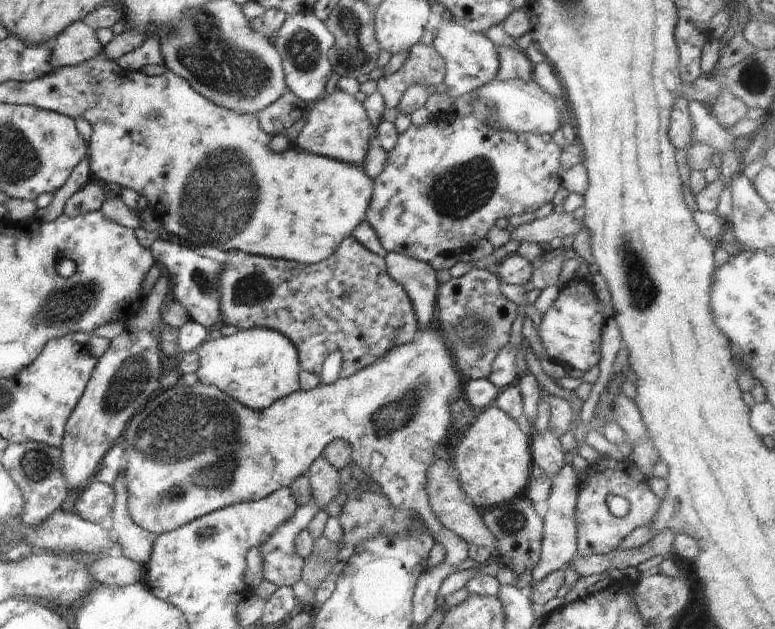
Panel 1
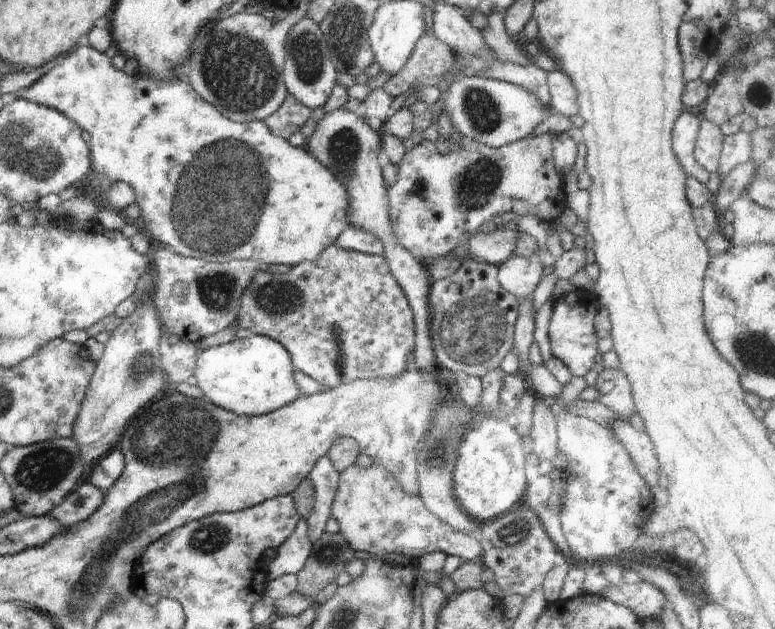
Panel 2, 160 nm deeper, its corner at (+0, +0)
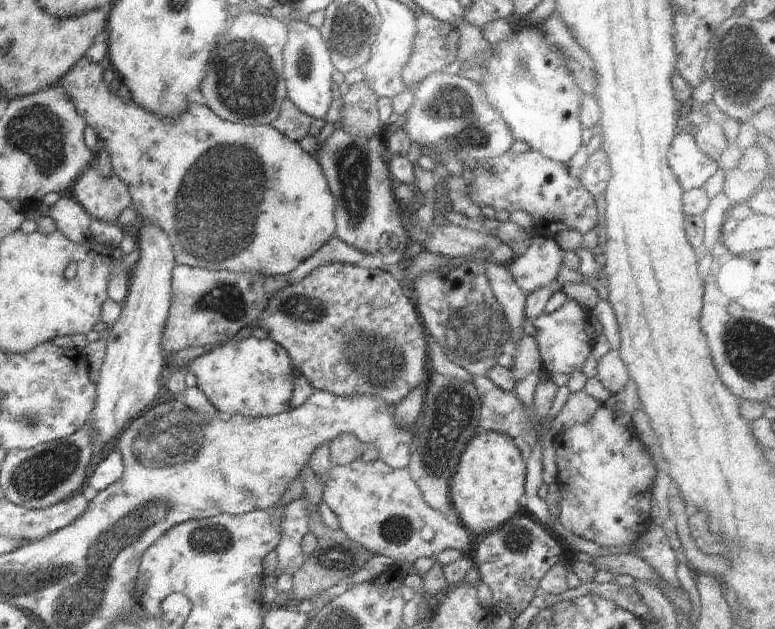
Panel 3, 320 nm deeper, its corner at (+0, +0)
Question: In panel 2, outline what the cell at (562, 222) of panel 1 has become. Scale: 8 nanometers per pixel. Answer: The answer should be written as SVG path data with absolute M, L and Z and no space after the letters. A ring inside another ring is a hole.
M498 227L494 232L477 231L465 238L466 257L494 265L501 265L513 255L520 232Z

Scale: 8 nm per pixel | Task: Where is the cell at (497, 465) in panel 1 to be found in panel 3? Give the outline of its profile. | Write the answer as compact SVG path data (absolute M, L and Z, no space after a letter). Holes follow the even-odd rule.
M480 431L469 440L455 473L450 477L449 489L450 501L461 520L460 524L470 530L473 537L497 529L524 511L525 465L519 448L505 434Z

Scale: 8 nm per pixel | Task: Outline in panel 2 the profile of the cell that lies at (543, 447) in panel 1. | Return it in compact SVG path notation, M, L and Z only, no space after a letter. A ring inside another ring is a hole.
M541 397L535 402L531 437L535 442L533 453L540 461L552 461L559 453L557 424L551 411L551 399L547 397Z

